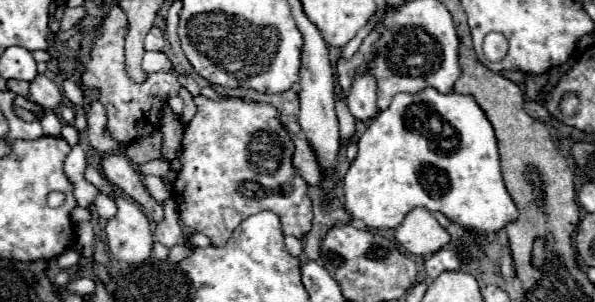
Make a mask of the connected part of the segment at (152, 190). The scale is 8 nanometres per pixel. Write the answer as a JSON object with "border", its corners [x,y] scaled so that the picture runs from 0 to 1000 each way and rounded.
{"border":[[[244,583],[240,603],[244,603],[244,623],[250,629],[250,642],[254,642],[264,669],[274,669],[274,662],[281,662],[281,656],[287,649],[284,623],[274,609],[271,589],[264,589],[264,583]]]}

